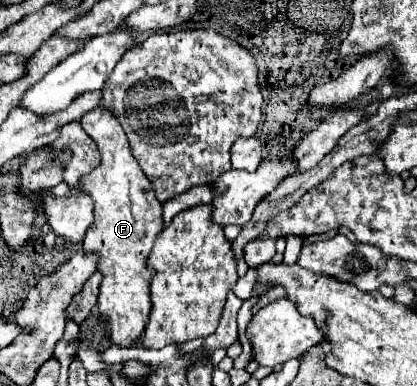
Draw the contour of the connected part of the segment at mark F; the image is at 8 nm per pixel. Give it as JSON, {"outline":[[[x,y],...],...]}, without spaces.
{"outline":[[[95,108],[81,118],[81,126],[101,152],[101,166],[83,178],[83,190],[95,200],[95,222],[85,232],[83,250],[99,258],[97,270],[103,274],[103,280],[97,306],[109,326],[111,342],[135,346],[151,312],[149,286],[153,272],[147,270],[147,258],[157,234],[163,230],[163,208],[155,198],[153,184],[135,162],[127,136],[115,122],[115,116],[103,108]]]}

